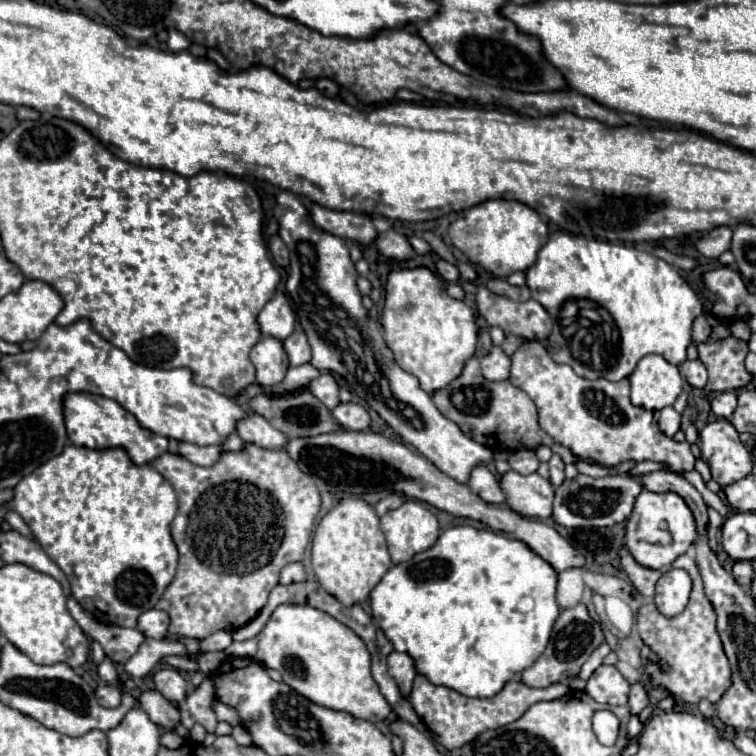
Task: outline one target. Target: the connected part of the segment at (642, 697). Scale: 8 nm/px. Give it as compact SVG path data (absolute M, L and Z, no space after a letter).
M633 684L631 686L631 692L629 692L629 710L631 710L631 716L637 716L647 704L649 704L649 694L645 690L643 684Z

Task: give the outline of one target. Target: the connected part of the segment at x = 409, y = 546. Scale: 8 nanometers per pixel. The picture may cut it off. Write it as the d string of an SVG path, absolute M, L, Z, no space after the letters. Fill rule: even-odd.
M407 500L397 510L385 514L381 518L381 530L395 564L407 562L413 554L427 550L439 538L437 516L415 500Z

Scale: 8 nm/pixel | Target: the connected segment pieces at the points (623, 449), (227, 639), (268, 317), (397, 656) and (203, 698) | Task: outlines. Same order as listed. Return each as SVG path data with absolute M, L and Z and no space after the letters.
M525 342L511 356L511 384L525 390L539 410L539 426L575 456L617 466L627 460L663 462L671 472L695 470L695 456L689 442L675 442L661 434L659 416L629 402L629 380L611 382L605 378L589 380L575 374L569 364L553 362L539 342Z
M219 630L219 632L213 632L211 636L199 640L203 652L211 652L211 650L225 650L229 644L231 644L231 634L227 630Z
M277 292L265 308L259 312L259 326L261 332L267 336L275 336L285 340L293 328L295 328L295 312L291 308L291 302L283 292Z
M391 652L387 656L387 664L389 664L389 674L395 678L401 694L407 698L411 694L411 686L413 686L413 678L417 676L415 664L407 654L401 652Z
M205 678L201 682L201 686L197 686L193 690L193 694L187 698L187 710L193 714L195 722L199 722L201 726L205 726L205 730L209 734L215 734L215 726L217 726L217 718L211 712L211 702L215 700L215 686L211 678Z

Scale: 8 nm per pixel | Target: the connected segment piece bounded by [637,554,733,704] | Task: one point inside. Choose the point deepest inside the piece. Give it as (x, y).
(689, 643)

